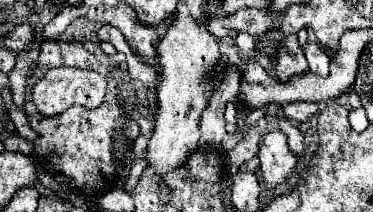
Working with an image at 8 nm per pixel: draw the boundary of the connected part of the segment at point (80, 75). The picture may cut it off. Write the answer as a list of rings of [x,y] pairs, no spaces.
[[[55,68],[55,70],[49,70],[33,86],[31,96],[33,96],[33,104],[37,106],[37,112],[45,118],[53,118],[73,105],[81,105],[89,109],[99,107],[104,101],[106,90],[106,79],[97,72],[87,72],[87,70],[77,70],[77,68]]]

